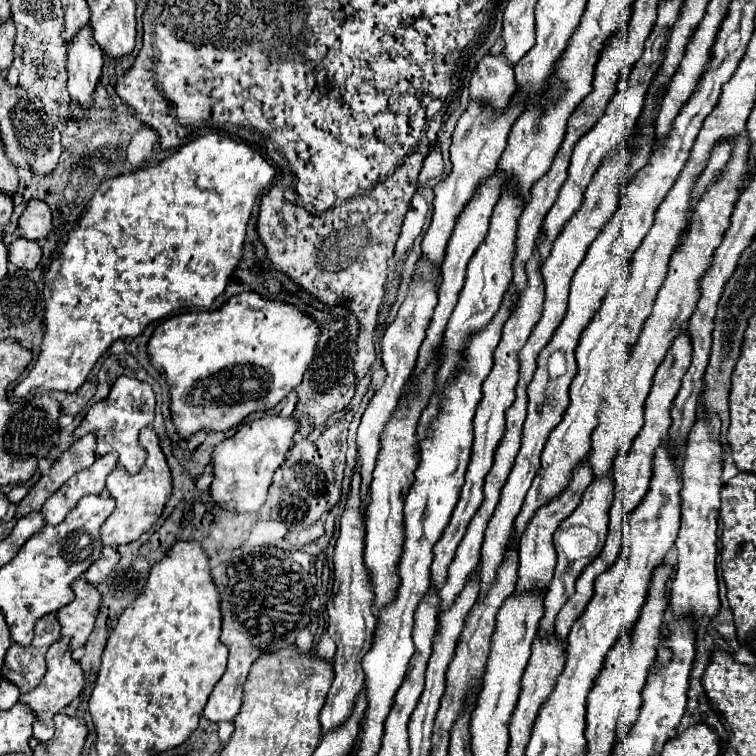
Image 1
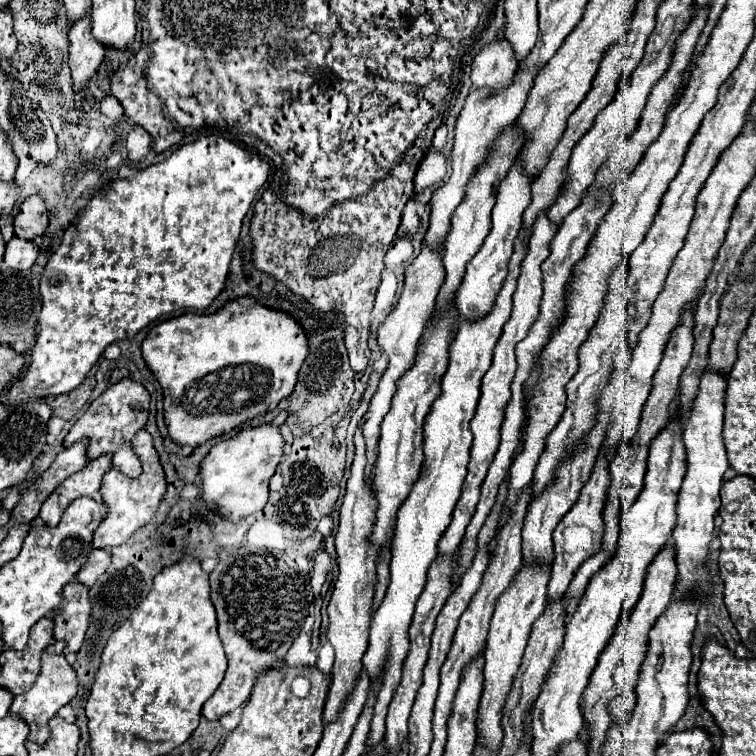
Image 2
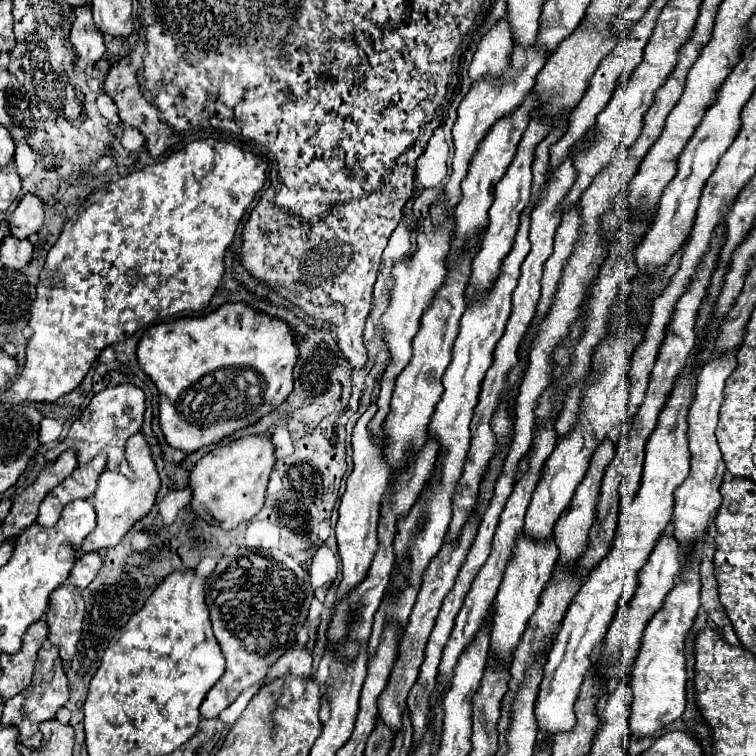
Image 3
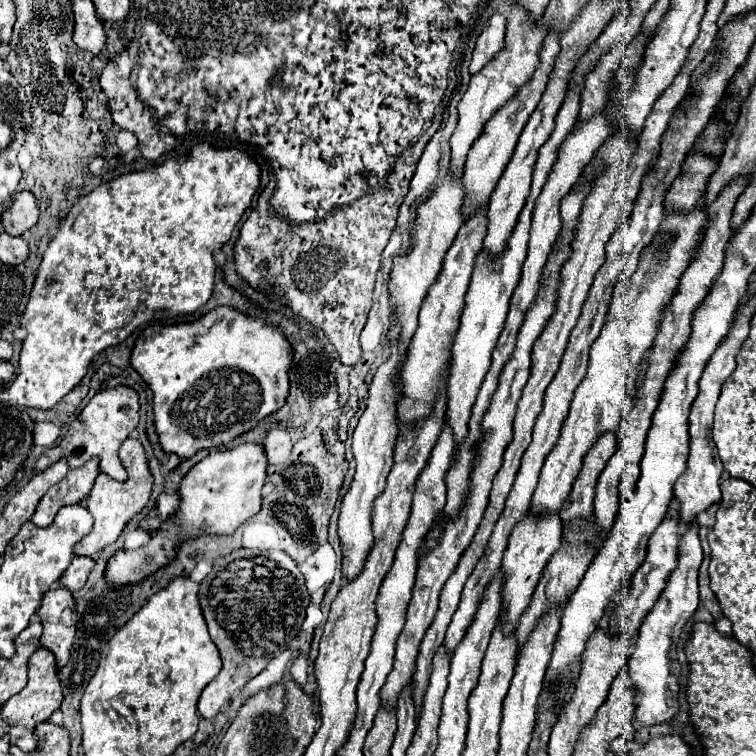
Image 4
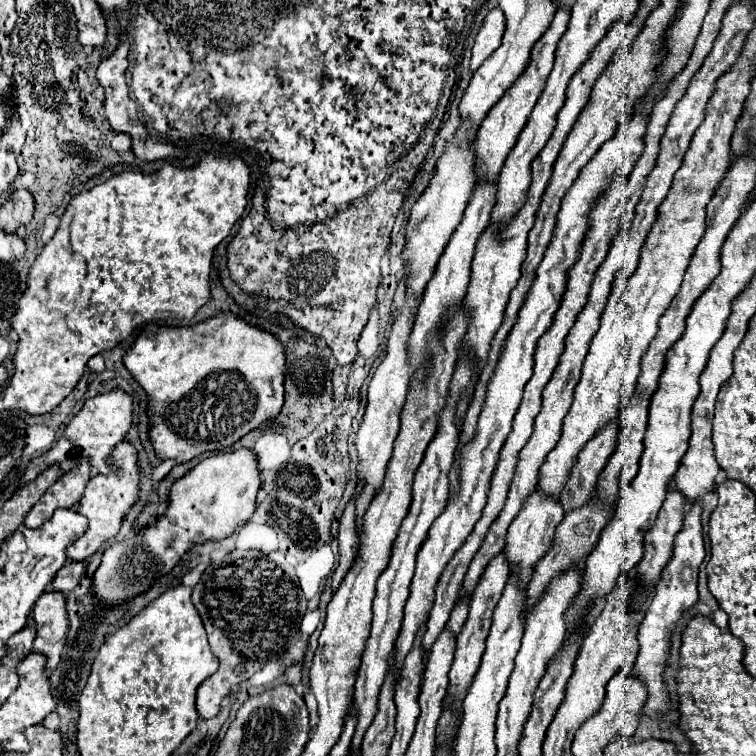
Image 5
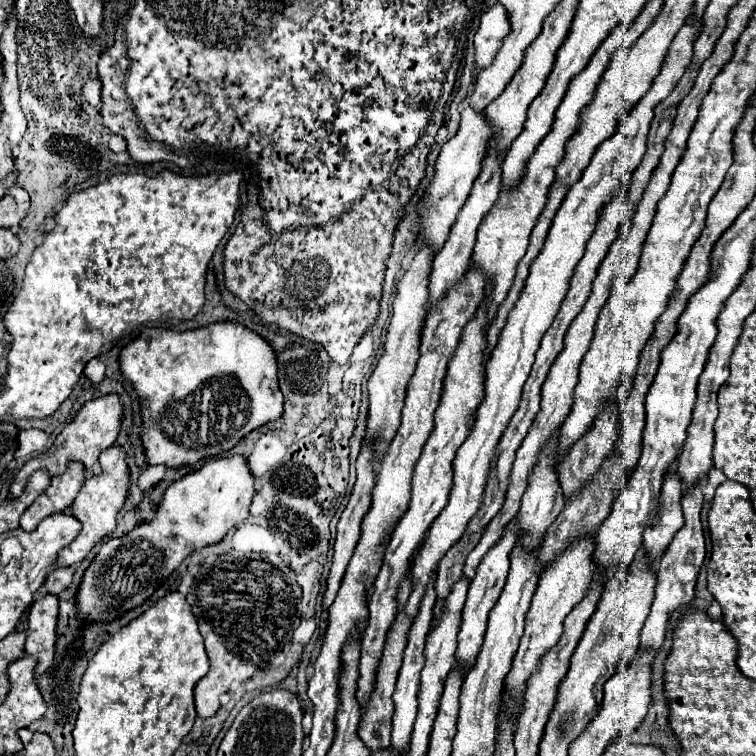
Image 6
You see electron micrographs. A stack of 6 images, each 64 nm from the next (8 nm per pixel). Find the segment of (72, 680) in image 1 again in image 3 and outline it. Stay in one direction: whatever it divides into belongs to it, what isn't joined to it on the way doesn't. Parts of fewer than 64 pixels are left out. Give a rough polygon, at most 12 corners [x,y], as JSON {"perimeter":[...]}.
{"perimeter":[[52,646],[38,652],[32,684],[6,700],[2,724],[38,748],[40,722],[70,698],[70,682]]}

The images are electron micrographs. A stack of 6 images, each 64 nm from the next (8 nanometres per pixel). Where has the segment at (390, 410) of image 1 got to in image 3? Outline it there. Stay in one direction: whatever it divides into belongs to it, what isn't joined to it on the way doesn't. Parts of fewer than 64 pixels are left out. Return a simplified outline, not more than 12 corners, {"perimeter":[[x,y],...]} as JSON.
{"perimeter":[[452,216],[418,234],[396,264],[392,300],[380,318],[392,360],[370,430],[380,432],[396,376],[410,362],[422,312],[446,278]]}

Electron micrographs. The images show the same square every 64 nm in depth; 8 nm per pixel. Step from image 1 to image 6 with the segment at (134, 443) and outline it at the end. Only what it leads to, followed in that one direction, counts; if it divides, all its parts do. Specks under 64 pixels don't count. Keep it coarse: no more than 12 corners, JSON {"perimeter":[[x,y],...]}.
{"perimeter":[[118,394],[86,402],[52,448],[22,466],[8,498],[40,468],[52,476],[70,462],[102,470],[116,444],[124,406]]}

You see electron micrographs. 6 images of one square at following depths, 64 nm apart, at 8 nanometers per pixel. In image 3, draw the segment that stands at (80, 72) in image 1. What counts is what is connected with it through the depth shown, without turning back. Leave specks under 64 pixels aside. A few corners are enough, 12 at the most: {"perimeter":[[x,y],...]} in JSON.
{"perimeter":[[88,6],[76,8],[70,42],[74,66],[84,72],[106,50],[104,38],[92,28]]}

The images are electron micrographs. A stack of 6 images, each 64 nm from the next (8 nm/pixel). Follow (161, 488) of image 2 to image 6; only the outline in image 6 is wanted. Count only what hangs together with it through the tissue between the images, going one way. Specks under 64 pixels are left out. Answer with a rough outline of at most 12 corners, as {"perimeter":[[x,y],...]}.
{"perimeter":[[126,452],[100,454],[72,504],[82,532],[58,566],[80,564],[116,530],[130,488]]}

